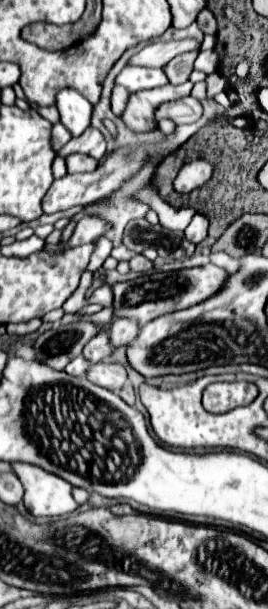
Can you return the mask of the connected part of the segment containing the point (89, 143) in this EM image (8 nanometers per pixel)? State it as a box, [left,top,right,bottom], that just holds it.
[56,128,106,160]

